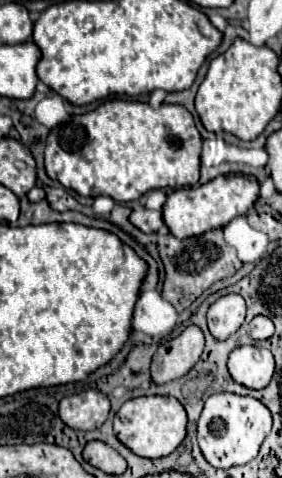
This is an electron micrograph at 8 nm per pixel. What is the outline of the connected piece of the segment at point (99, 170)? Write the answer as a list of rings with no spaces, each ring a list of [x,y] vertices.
[[[109,100],[105,104],[101,104],[99,108],[81,114],[81,116],[73,116],[71,120],[59,124],[57,128],[53,128],[49,132],[47,138],[47,146],[45,146],[45,170],[49,174],[49,178],[59,180],[65,188],[75,190],[81,196],[87,198],[95,198],[95,196],[111,196],[115,202],[131,202],[141,198],[145,192],[155,190],[155,188],[181,188],[181,186],[195,186],[199,182],[199,156],[201,156],[201,134],[195,128],[193,116],[189,114],[189,110],[185,106],[179,104],[161,104],[159,108],[151,108],[145,102],[135,102],[135,100]]]

